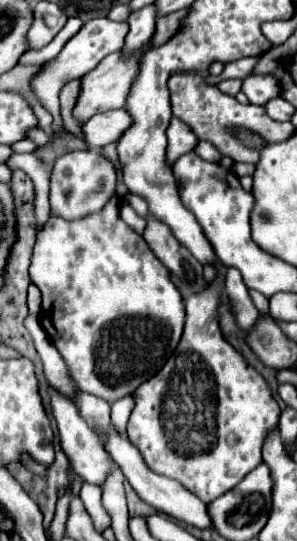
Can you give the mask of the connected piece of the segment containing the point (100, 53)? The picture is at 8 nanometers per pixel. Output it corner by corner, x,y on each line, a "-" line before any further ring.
100,17
100,19
90,19
88,23
84,23
84,27
64,45
64,49
60,51
58,57
54,57
52,61
44,63
42,73
38,73
38,77
34,77
34,93
38,95
38,99
42,101
42,105
46,109
50,109
50,113
56,117
60,115
60,103
58,103
58,93
62,89
62,85
70,79
78,79
82,75
86,75
88,71
96,69
96,65
110,53
120,51
124,47
124,39
128,33
128,23
116,23
110,21
108,17

